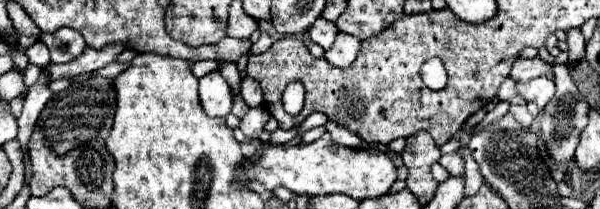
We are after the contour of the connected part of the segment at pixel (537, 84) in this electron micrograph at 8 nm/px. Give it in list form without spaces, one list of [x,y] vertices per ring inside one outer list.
[[[535,78],[535,80],[529,80],[527,84],[521,84],[517,82],[517,90],[519,94],[527,100],[527,102],[535,102],[539,108],[545,108],[545,104],[553,98],[555,94],[555,82],[549,80],[549,78]]]

